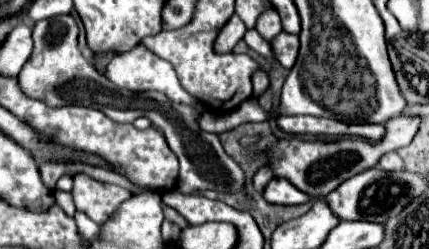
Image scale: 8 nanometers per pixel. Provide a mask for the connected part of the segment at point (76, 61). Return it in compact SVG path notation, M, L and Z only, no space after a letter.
M60 16L60 22L36 22L32 30L34 50L28 58L28 62L22 66L18 74L18 84L22 92L34 100L40 100L48 104L50 108L80 104L88 108L96 108L104 112L110 120L120 124L130 124L138 116L146 116L152 120L156 128L164 132L164 138L170 146L170 150L180 160L180 192L182 194L194 194L200 190L222 190L222 192L240 192L244 190L244 172L240 166L224 152L220 140L216 134L202 132L196 124L196 118L200 112L194 112L194 108L186 108L184 104L170 104L166 96L160 92L130 92L120 90L102 76L94 64L90 64L78 50L78 26L74 18Z

